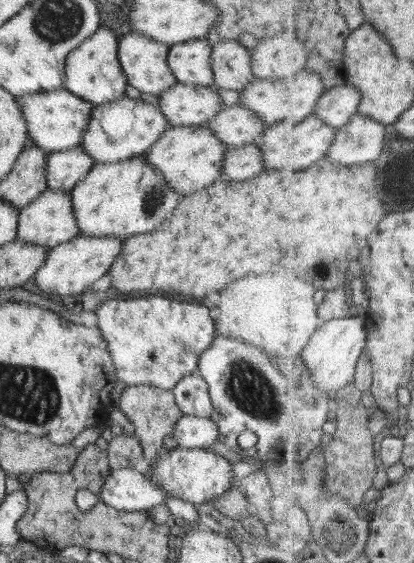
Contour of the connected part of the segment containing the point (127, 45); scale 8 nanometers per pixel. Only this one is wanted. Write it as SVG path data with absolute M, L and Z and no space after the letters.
M135 31L120 37L118 40L117 58L123 73L125 73L125 77L127 77L127 83L141 93L151 93L151 95L155 96L160 96L171 86L175 85L178 81L167 66L169 48L170 46L165 45L165 43L159 43L159 41L149 39L149 37L138 35Z

